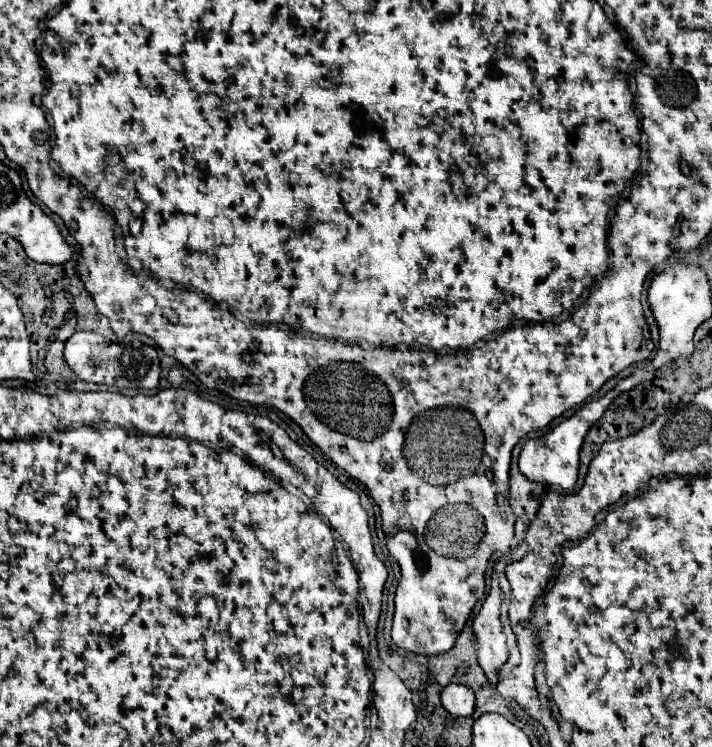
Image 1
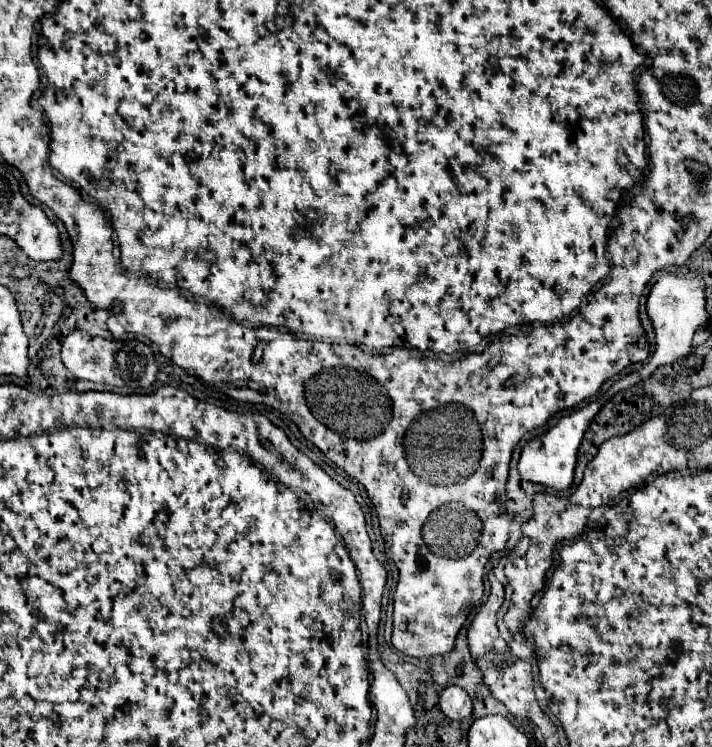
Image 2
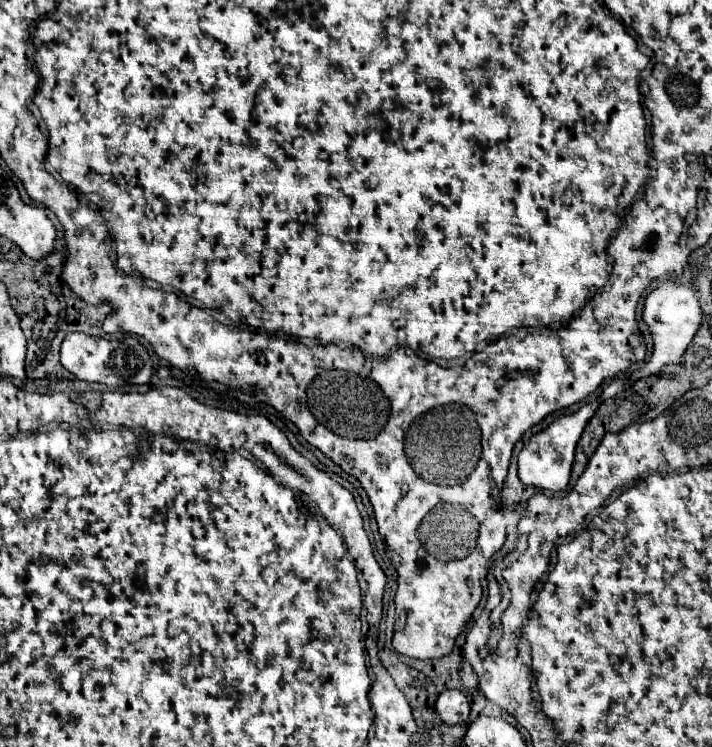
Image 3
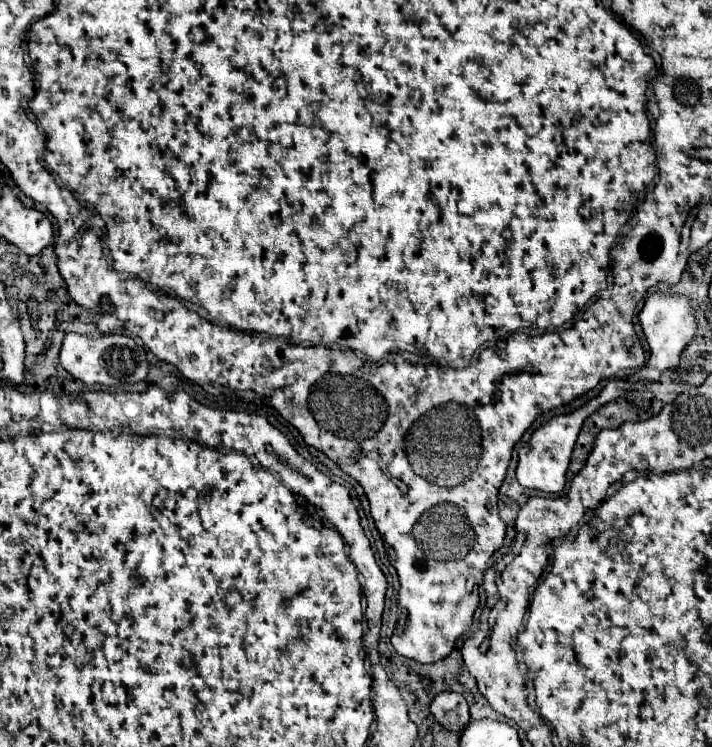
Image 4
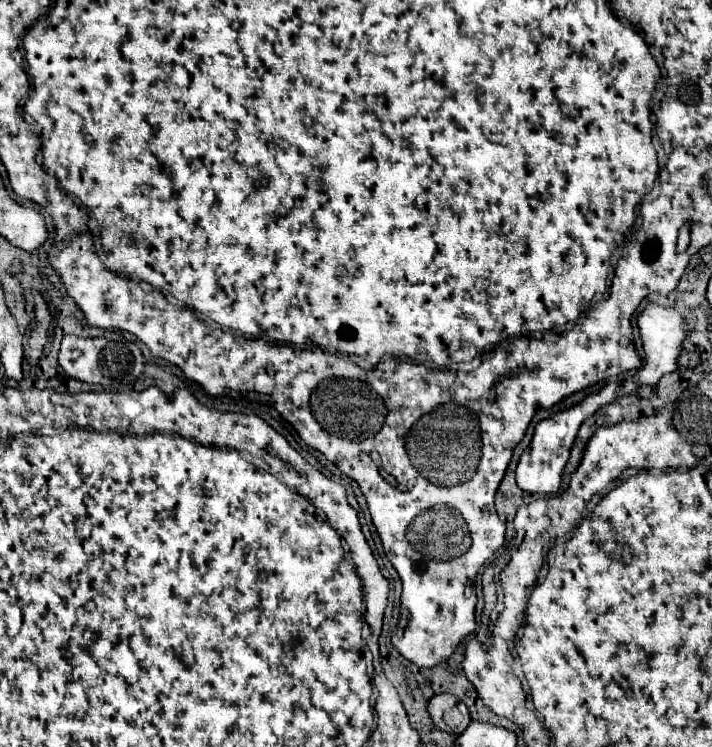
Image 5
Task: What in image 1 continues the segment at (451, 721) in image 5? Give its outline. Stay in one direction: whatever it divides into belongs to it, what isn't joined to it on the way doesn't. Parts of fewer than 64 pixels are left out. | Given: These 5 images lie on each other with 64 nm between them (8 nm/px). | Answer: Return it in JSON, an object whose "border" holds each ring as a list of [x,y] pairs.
{"border":[[[448,684],[442,690],[442,706],[454,716],[470,716],[474,712],[474,690],[464,684]]]}

